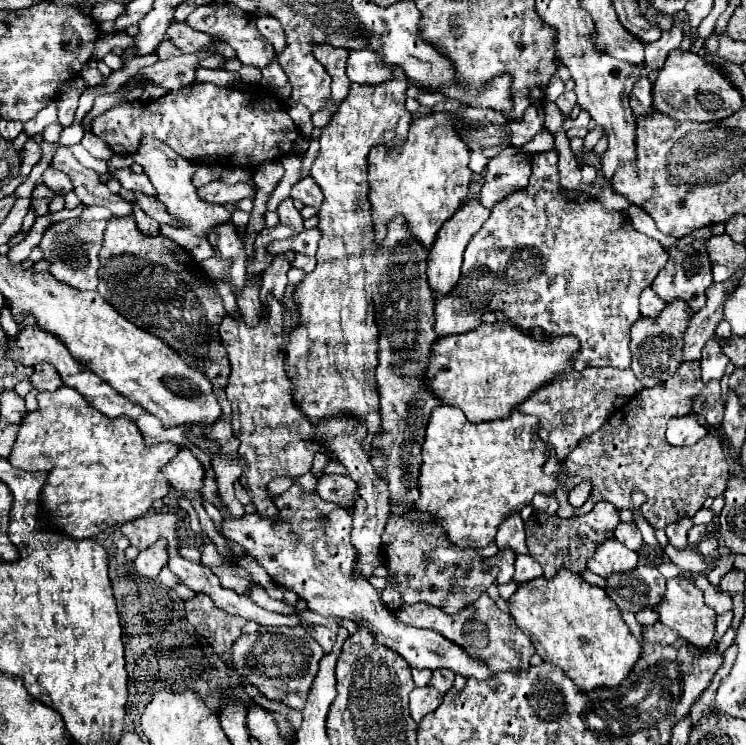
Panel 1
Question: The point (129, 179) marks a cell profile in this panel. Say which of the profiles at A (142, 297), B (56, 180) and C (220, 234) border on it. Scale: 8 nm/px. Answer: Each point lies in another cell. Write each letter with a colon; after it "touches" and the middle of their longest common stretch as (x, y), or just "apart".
A: apart
B: apart
C: apart

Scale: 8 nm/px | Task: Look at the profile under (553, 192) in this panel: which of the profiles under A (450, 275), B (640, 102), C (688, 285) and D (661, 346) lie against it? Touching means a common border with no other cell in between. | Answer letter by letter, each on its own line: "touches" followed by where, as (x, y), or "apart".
A: touches (462, 257)
B: apart
C: touches (662, 267)
D: touches (630, 341)

